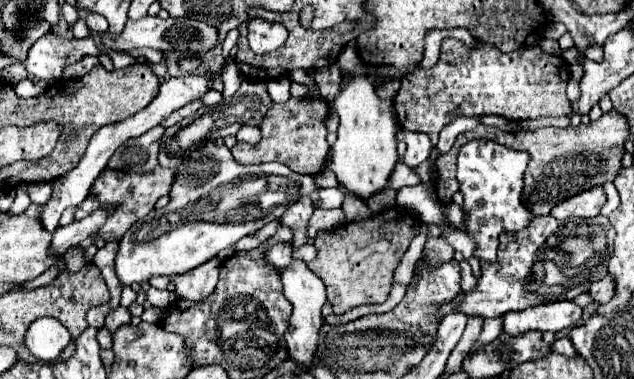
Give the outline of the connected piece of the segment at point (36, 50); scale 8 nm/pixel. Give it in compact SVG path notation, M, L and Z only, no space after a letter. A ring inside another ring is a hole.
M47 34L39 42L35 42L25 60L27 72L45 82L55 82L61 78L61 70L67 64L77 62L83 56L99 56L95 42L91 38L83 40L67 40L63 36Z

